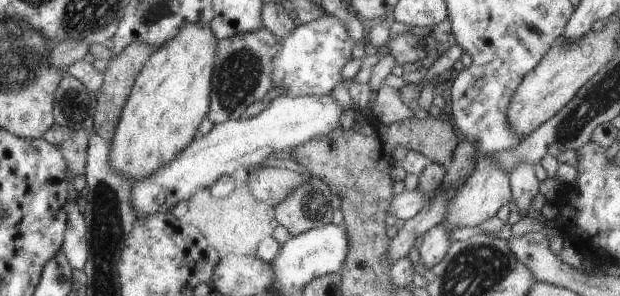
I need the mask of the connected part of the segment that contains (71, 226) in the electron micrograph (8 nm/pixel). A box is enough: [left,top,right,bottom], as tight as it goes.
[61,197,87,269]

